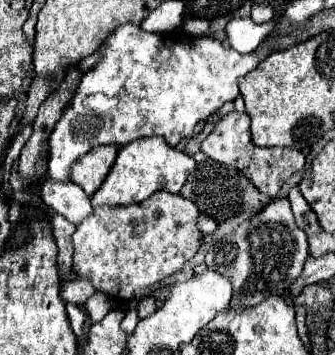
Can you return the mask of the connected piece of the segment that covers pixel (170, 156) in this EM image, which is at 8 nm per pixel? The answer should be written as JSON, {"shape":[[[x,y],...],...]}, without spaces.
{"shape":[[[162,137],[136,139],[118,151],[118,157],[116,157],[108,177],[104,179],[102,187],[92,195],[92,207],[100,207],[100,205],[118,207],[118,205],[140,203],[156,191],[180,193],[186,177],[194,171],[194,167],[196,167],[196,163],[192,157],[170,147]]]}

